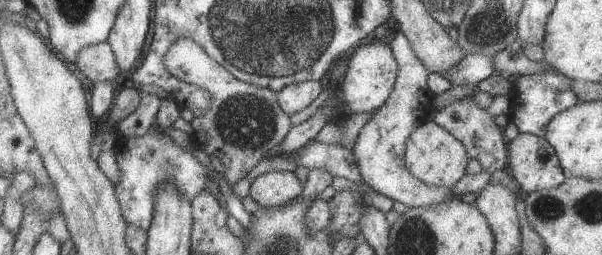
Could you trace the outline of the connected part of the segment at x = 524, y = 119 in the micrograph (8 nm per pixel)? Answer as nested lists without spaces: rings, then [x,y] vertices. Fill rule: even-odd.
[[[550,70],[542,71],[540,74],[525,74],[513,78],[512,93],[510,94],[510,122],[516,124],[520,133],[530,133],[543,138],[550,119],[556,113],[582,102],[582,100],[574,98],[572,81],[573,79],[570,77]]]

